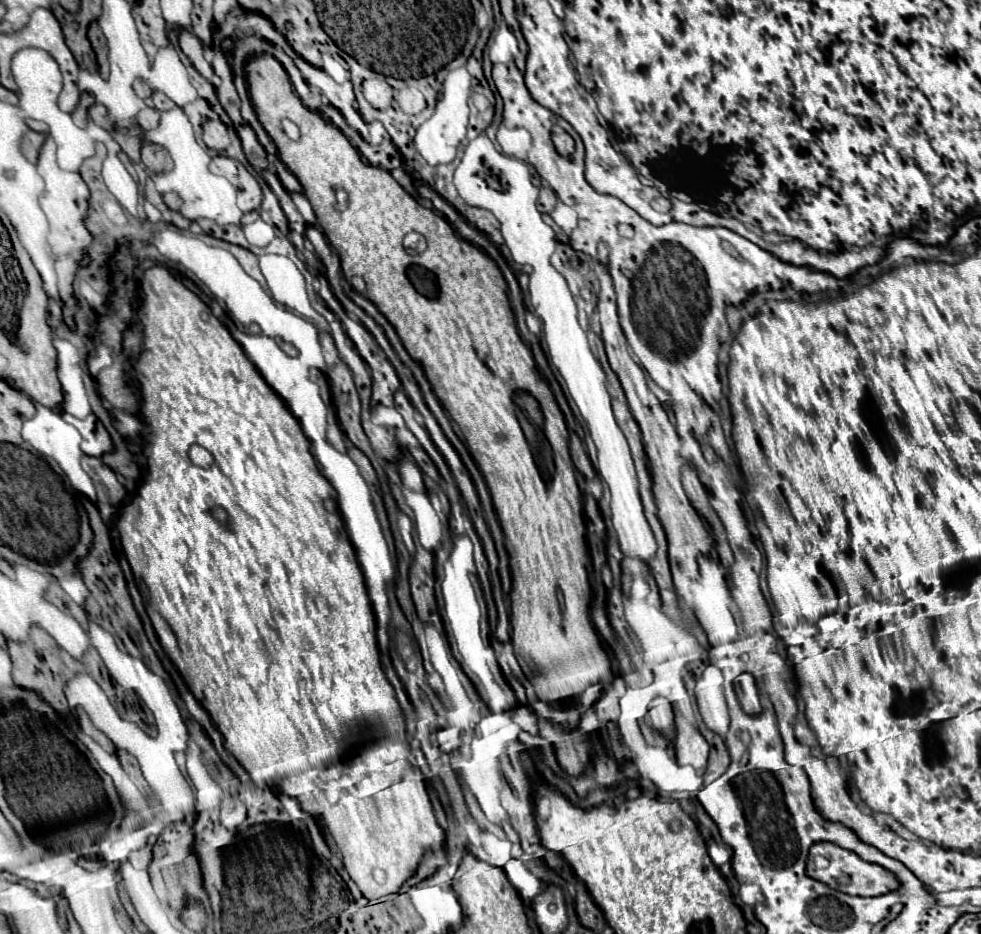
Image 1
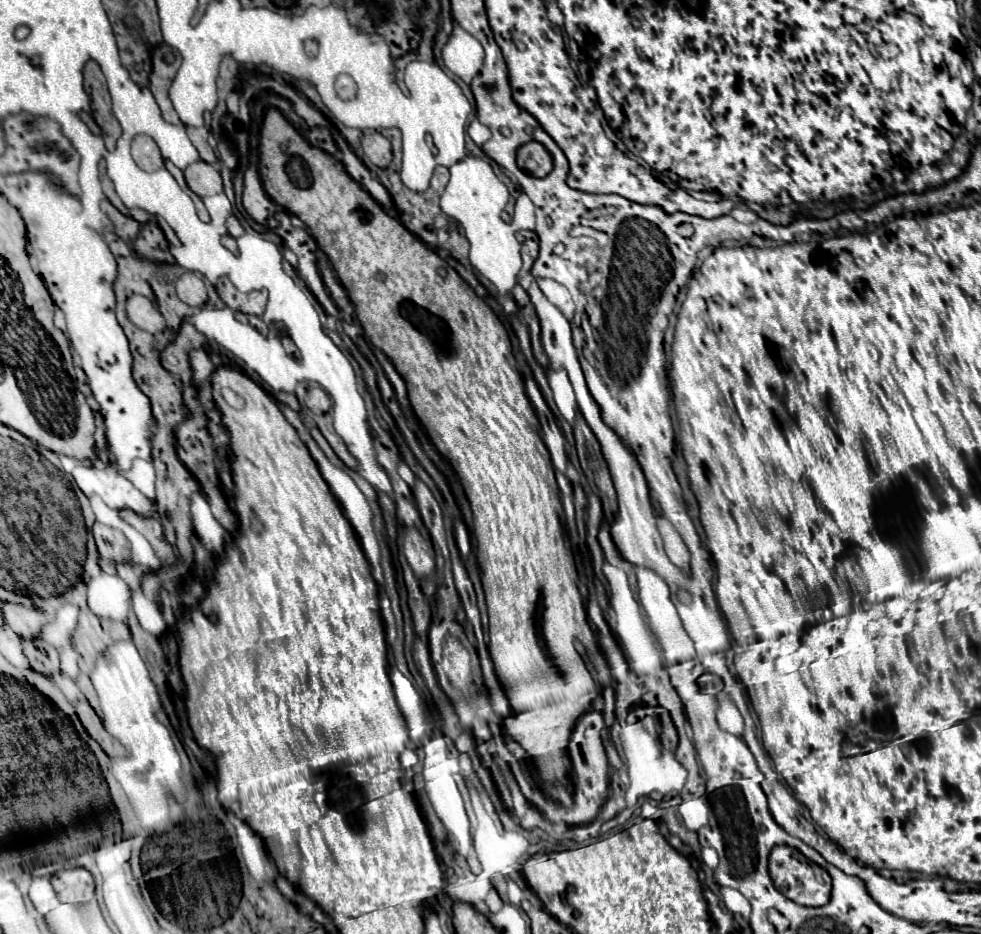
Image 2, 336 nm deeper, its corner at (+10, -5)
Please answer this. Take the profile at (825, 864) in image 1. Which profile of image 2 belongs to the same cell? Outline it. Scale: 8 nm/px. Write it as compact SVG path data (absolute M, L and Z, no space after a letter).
M778 845L770 851L768 857L768 873L774 883L774 887L786 895L790 901L806 907L820 907L826 905L830 899L830 875L816 863L808 861L800 851L788 847L788 845Z

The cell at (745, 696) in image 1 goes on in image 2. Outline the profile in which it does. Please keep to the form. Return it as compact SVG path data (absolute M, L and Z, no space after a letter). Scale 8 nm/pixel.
M706 673L706 675L702 675L702 677L698 677L698 689L700 691L704 691L704 693L718 693L722 687L724 687L724 683L722 683L722 679L720 677L716 677L716 675L712 675L712 673Z

